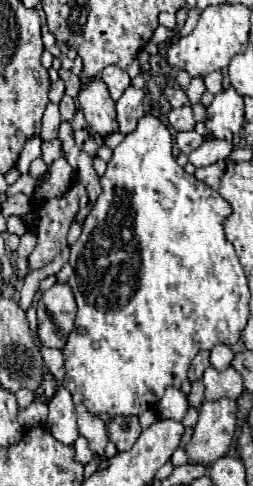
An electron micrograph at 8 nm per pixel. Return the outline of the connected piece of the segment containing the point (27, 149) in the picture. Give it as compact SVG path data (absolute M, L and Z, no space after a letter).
M32 136L32 140L26 140L26 146L24 146L24 150L22 150L22 154L20 154L20 160L18 160L18 164L16 164L16 168L18 168L20 174L28 174L30 162L42 156L40 144L42 144L42 140L40 140L38 136Z

